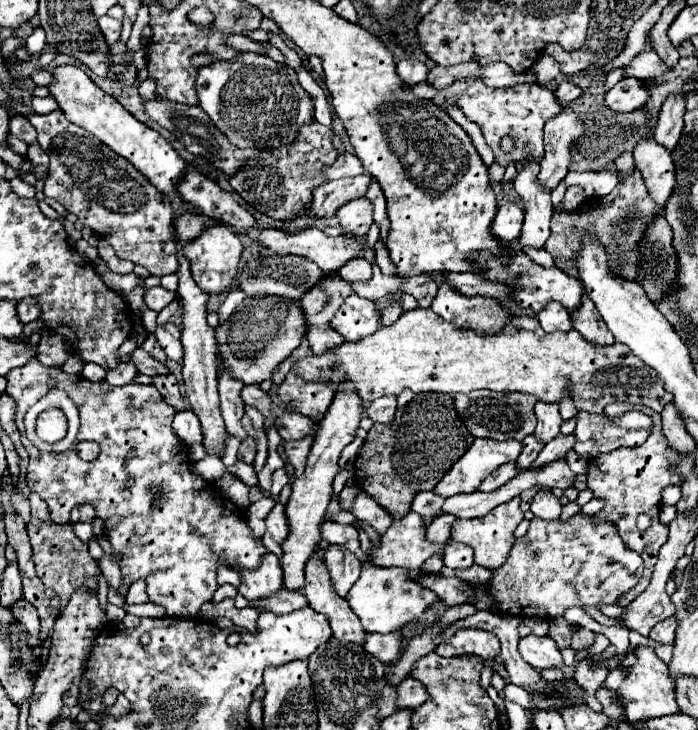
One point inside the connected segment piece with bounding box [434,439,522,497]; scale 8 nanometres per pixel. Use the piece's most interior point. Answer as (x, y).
(481, 459)

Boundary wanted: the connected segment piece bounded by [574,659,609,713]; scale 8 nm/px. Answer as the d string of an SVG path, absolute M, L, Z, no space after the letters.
M585 659L578 665L574 674L578 685L587 691L587 705L598 713L602 712L602 706L596 699L595 692L603 687L608 673L606 668L591 669Z

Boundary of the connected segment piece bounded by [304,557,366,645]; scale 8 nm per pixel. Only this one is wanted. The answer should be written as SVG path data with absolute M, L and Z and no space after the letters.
M310 557L306 563L306 587L304 595L310 601L310 607L318 613L324 613L330 621L332 633L340 641L352 641L362 645L364 643L364 629L350 609L344 597L338 597L330 585L328 569L322 559Z

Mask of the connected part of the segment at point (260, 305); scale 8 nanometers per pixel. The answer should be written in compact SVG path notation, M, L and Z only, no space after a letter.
M246 297L228 323L218 325L216 341L218 353L222 353L222 363L234 377L248 385L270 379L276 367L300 345L304 333L304 317L300 305L294 299Z

